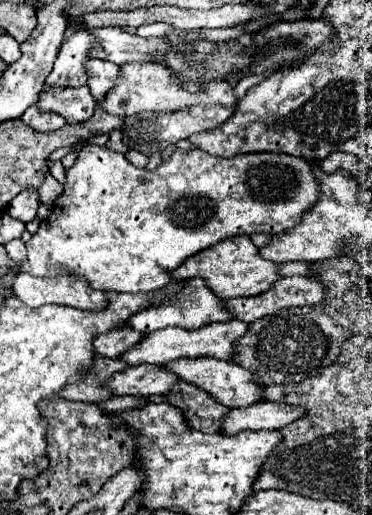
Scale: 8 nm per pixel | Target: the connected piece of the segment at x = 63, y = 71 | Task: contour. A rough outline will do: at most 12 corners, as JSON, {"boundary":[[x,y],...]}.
{"boundary":[[77,26],[55,60],[47,84],[85,86],[85,62],[97,38]]}

